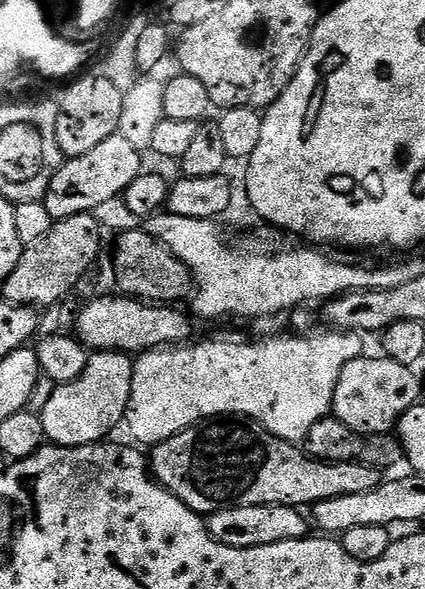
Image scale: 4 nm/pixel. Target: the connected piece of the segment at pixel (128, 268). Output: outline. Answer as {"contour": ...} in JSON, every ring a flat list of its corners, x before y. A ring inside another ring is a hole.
{"contour":[[147,230,140,232,124,232,116,240,116,253,112,256,112,268,116,271,116,284,121,293,145,302,159,302,164,306,172,306,175,300,184,300,193,295,194,281,192,272,173,254,158,238,154,238]]}

